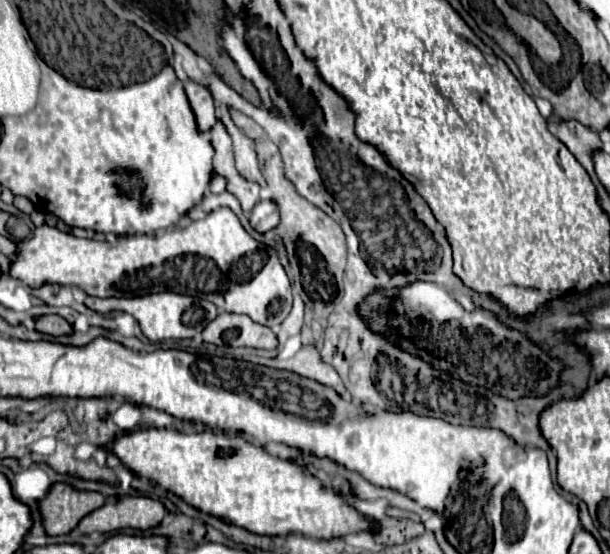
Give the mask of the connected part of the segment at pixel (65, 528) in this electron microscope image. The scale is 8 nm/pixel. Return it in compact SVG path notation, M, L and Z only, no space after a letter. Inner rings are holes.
M53 484L43 500L39 500L41 524L47 536L71 532L83 516L103 506L105 496L99 492L77 492L67 484Z

